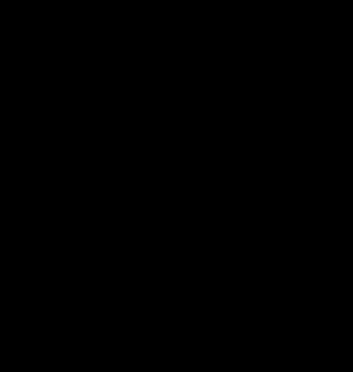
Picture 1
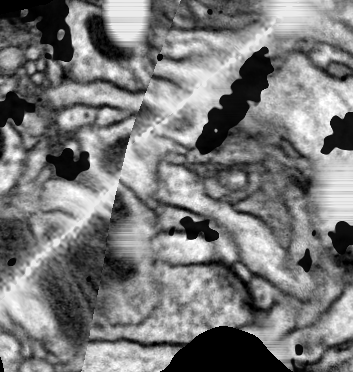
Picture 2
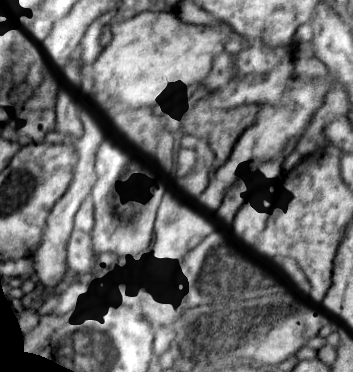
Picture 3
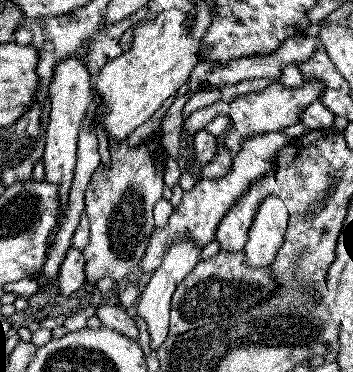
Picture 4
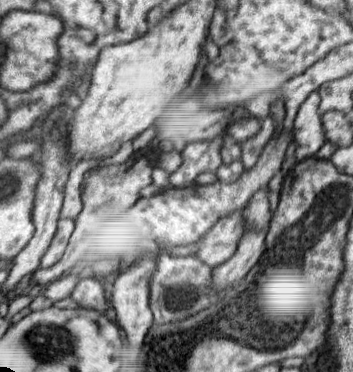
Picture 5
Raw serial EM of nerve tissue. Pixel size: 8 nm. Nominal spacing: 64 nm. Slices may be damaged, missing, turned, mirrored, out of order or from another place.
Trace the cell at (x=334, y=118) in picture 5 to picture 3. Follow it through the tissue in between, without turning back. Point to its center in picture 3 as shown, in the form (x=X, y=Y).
(x=344, y=132)

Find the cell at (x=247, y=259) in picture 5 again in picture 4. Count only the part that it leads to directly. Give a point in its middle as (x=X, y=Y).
(x=269, y=232)

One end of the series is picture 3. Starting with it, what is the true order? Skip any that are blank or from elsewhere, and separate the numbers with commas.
3, 2, 4, 5

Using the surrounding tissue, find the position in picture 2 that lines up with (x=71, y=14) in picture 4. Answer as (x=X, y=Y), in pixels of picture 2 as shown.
(x=345, y=4)

